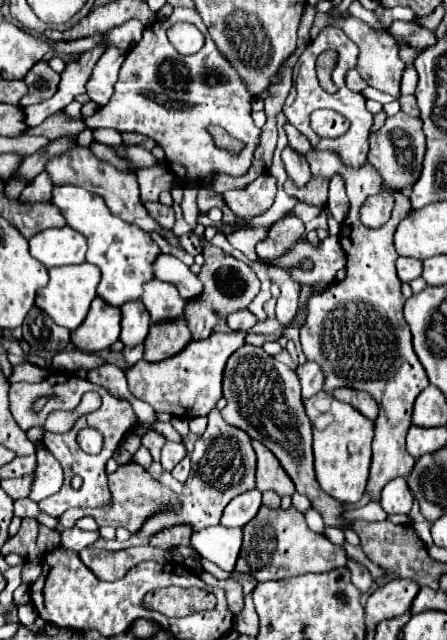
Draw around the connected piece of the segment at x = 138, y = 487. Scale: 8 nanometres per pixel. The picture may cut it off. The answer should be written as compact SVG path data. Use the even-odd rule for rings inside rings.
M130 462L130 464L122 464L118 466L116 472L108 474L108 484L110 484L110 492L112 492L112 506L110 508L104 508L104 510L68 510L64 512L60 518L58 518L58 526L56 526L56 532L62 532L70 526L74 526L74 522L78 518L82 518L87 514L90 514L98 526L112 526L112 528L118 528L118 526L124 526L126 530L130 530L132 534L140 530L142 522L152 516L154 512L158 512L160 508L172 508L172 506L178 506L178 500L176 496L164 488L162 484L158 484L142 466Z

